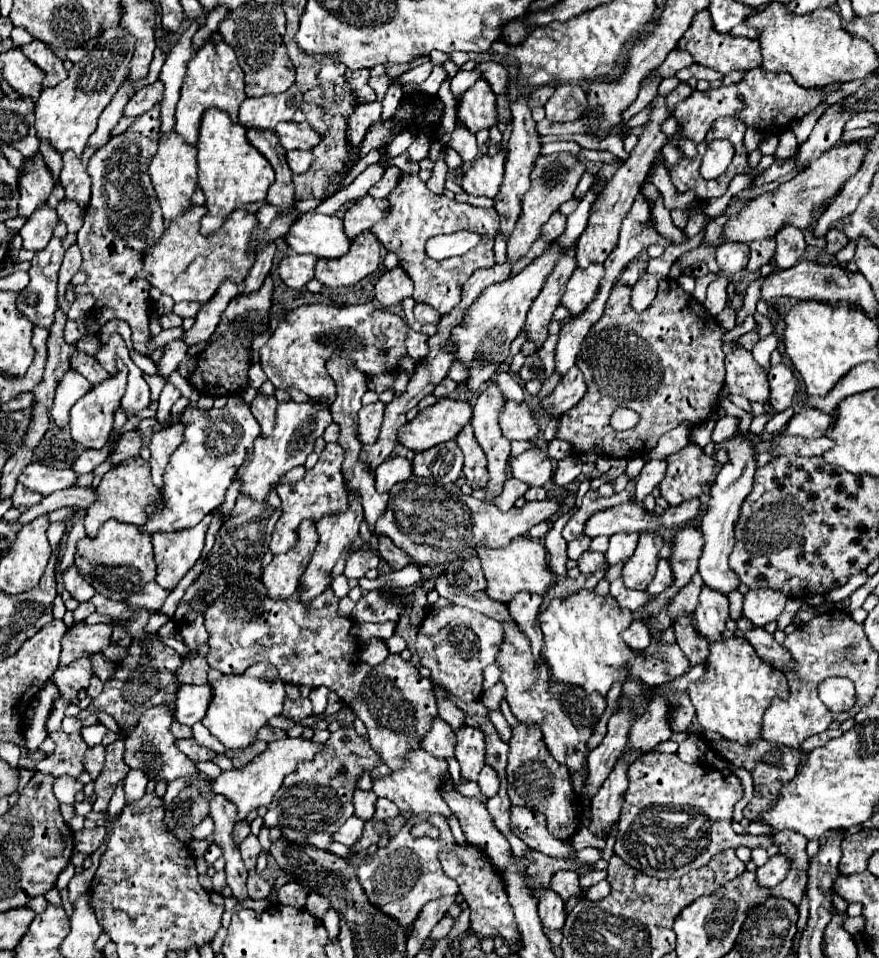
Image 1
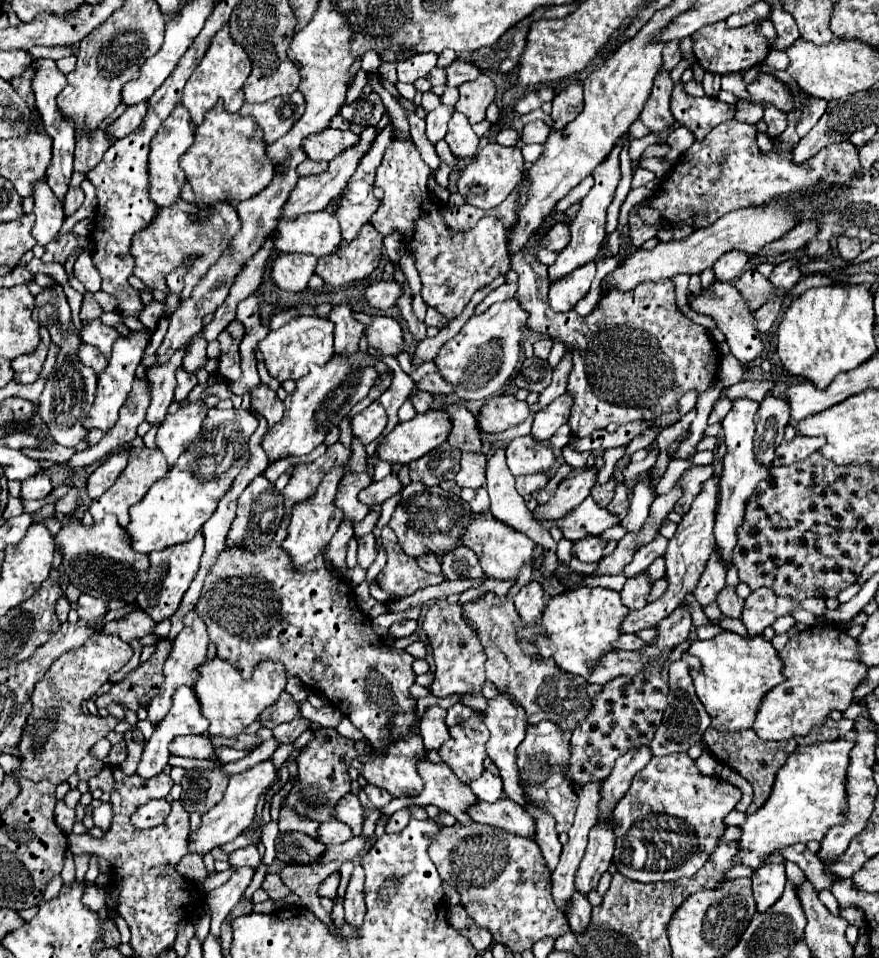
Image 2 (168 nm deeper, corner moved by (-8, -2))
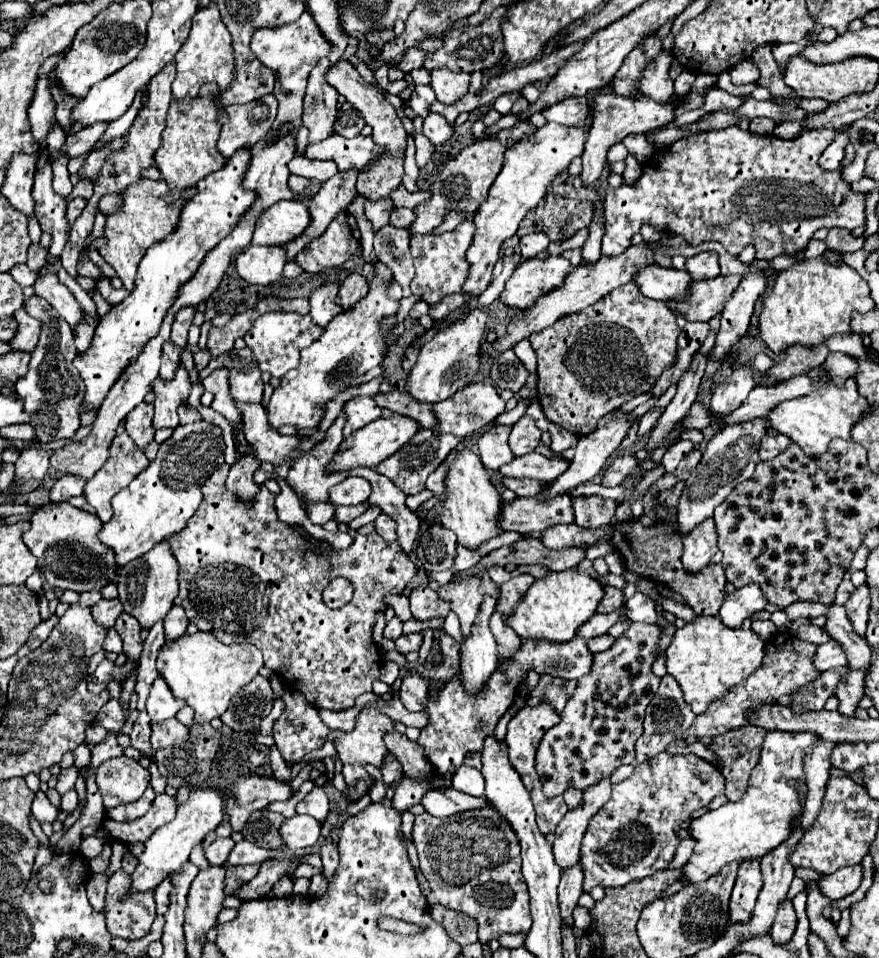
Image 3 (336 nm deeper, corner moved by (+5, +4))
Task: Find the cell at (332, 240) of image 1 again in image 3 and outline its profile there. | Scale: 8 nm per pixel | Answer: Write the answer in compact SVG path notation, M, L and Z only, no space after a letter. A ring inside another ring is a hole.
M277 201L257 221L251 245L285 245L311 225L311 213L305 201Z

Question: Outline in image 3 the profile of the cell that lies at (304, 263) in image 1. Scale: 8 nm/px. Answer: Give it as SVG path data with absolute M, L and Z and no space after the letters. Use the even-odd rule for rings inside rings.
M249 245L235 259L237 273L251 285L271 285L283 277L283 267L289 263L283 247L255 247Z

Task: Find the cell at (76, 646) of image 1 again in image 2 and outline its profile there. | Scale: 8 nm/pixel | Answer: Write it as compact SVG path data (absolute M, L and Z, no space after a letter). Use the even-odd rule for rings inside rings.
M130 611L130 615L126 615L126 619L118 619L118 621L110 621L106 623L106 633L116 633L120 639L124 639L126 643L132 639L140 639L144 635L150 635L154 629L154 621L148 619L148 615L144 611Z

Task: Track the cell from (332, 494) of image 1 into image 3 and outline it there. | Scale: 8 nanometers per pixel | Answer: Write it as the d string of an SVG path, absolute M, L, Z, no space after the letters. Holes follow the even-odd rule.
M237 403L243 421L245 421L245 439L251 445L251 455L261 462L273 463L275 467L281 467L287 459L287 455L299 445L299 439L295 435L281 435L271 433L265 417L263 405L241 405Z

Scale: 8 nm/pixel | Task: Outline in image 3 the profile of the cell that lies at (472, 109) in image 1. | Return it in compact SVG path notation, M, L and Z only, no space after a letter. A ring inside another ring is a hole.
M433 69L431 71L431 87L441 103L453 105L467 95L471 83L469 73L453 73L449 69Z

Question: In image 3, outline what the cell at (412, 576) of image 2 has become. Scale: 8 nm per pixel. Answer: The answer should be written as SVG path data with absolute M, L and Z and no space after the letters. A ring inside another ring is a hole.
M221 465L221 469L217 469L217 473L213 473L213 477L209 477L209 481L205 481L205 499L203 503L199 505L197 513L189 519L187 527L169 537L169 543L171 543L171 549L179 561L179 595L175 597L175 605L181 605L189 617L191 623L195 623L199 627L199 631L205 631L205 633L211 633L213 637L217 637L221 643L251 643L255 645L257 649L261 649L263 653L263 659L265 659L265 667L273 669L273 671L279 671L279 675L293 683L289 685L291 689L297 689L305 695L305 699L315 705L315 707L323 707L323 709L333 709L333 711L341 711L341 709L349 709L349 705L355 705L355 699L359 695L363 695L365 691L371 691L371 685L375 681L379 681L379 669L381 669L381 657L379 657L379 649L371 637L373 633L373 625L375 625L375 613L377 611L385 611L385 603L383 603L383 597L387 593L403 593L405 585L417 575L419 567L401 551L399 543L387 543L381 539L381 535L377 535L375 531L369 533L369 535L355 535L355 541L349 549L345 551L333 551L331 557L323 557L321 551L317 549L311 549L311 545L299 535L295 533L289 525L281 523L277 519L277 513L275 513L275 495L265 487L261 485L261 493L257 495L257 501L253 505L241 505L241 501L233 499L231 493L225 491L225 465ZM335 577L345 577L347 581L353 583L355 587L355 595L353 595L353 601L341 609L329 609L323 599L321 599L321 593L323 589L335 579Z

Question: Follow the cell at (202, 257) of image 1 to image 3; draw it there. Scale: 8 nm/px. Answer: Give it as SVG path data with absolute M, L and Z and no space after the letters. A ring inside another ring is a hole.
M141 181L141 185L133 185L133 189L125 189L125 205L121 207L121 213L109 215L105 225L105 237L107 245L101 247L103 259L117 271L117 277L123 281L123 287L133 291L135 289L135 275L141 257L147 253L147 249L159 241L163 241L167 235L171 235L177 229L179 215L181 215L181 199L167 203L163 195L169 193L167 185L161 181Z

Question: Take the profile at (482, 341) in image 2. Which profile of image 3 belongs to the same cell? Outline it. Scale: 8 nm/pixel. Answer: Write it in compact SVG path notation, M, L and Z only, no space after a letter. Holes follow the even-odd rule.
M473 309L463 319L447 325L443 331L439 331L431 341L427 341L417 357L417 363L407 379L407 391L417 401L437 403L459 389L463 389L469 383L475 383L475 377L481 371L481 365L485 363L485 357L481 353L481 343L485 337L489 315L485 309Z

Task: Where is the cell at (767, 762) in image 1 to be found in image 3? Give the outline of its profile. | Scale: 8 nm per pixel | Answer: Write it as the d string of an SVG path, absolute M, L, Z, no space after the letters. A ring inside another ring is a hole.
M749 725L745 729L731 729L723 735L715 735L707 745L721 763L721 773L725 777L725 795L729 801L739 801L747 789L749 775L759 761L761 743L767 735L767 729Z

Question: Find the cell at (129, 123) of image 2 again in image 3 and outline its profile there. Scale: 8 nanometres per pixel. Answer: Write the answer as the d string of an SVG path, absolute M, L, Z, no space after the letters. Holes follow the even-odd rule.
M99 121L91 127L85 127L83 131L77 131L77 133L71 133L65 141L65 151L69 153L69 157L79 157L87 151L93 149L93 145L101 139L101 135L105 133L105 129L109 127L107 121Z

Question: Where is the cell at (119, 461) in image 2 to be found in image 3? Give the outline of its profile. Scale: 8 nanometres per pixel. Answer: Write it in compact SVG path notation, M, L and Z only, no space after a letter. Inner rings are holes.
M63 475L51 489L51 501L67 501L69 497L75 495L83 495L83 487L85 487L87 479L79 477L79 475Z

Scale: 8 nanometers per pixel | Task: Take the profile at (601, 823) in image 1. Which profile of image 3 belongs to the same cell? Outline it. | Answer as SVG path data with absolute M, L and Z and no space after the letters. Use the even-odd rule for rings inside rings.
M575 863L569 869L561 871L559 907L561 907L563 921L573 923L571 913L577 907L577 899L579 899L581 893L583 893L583 869L581 869L581 863Z

